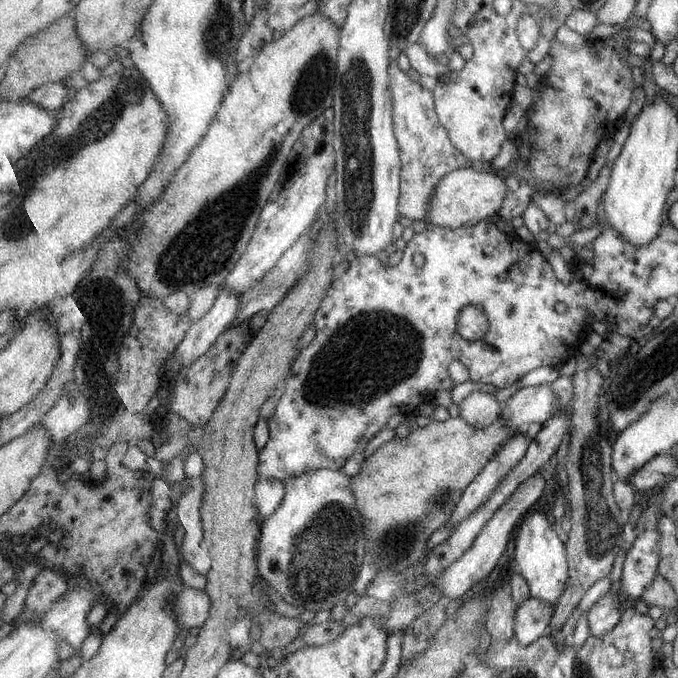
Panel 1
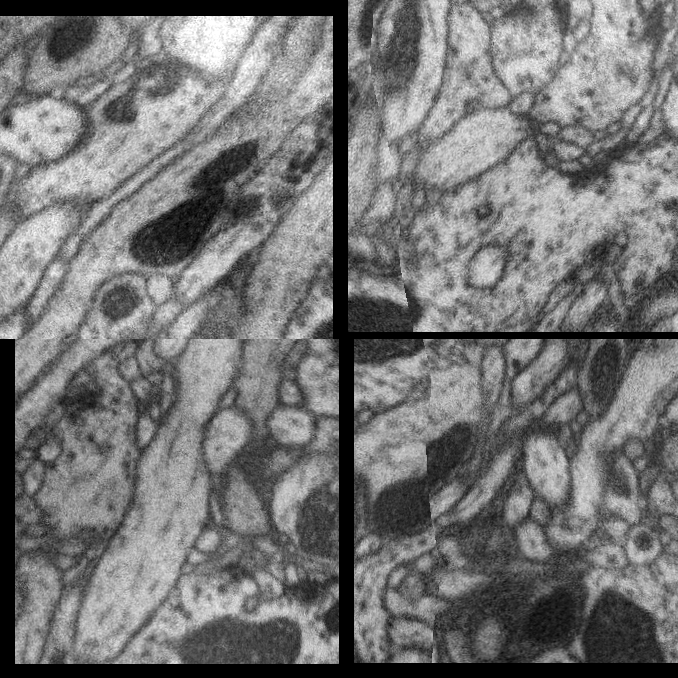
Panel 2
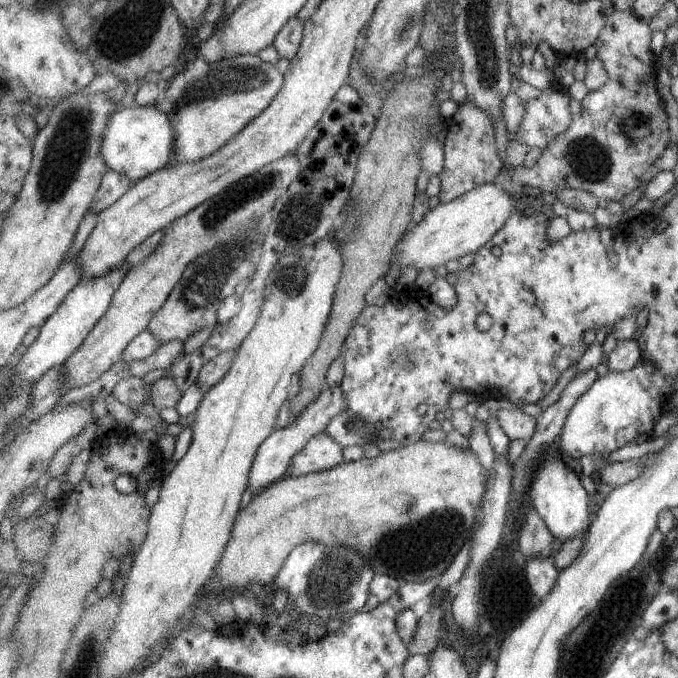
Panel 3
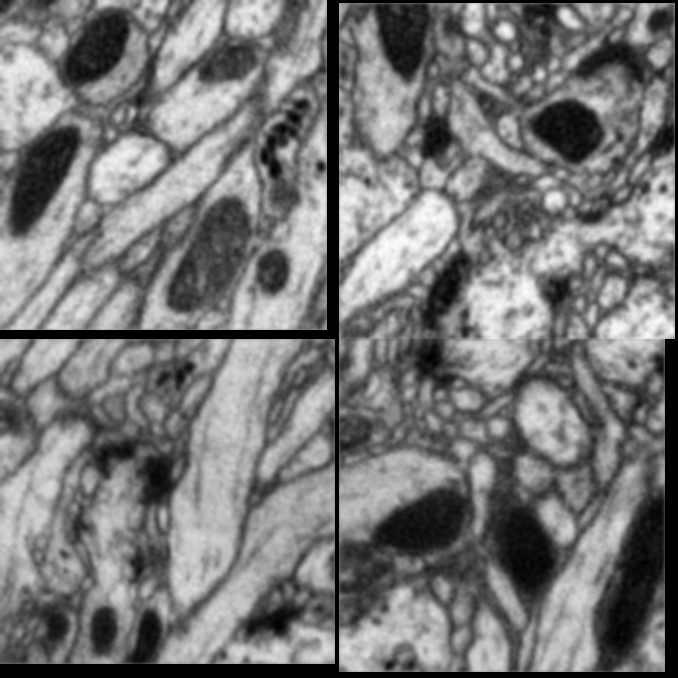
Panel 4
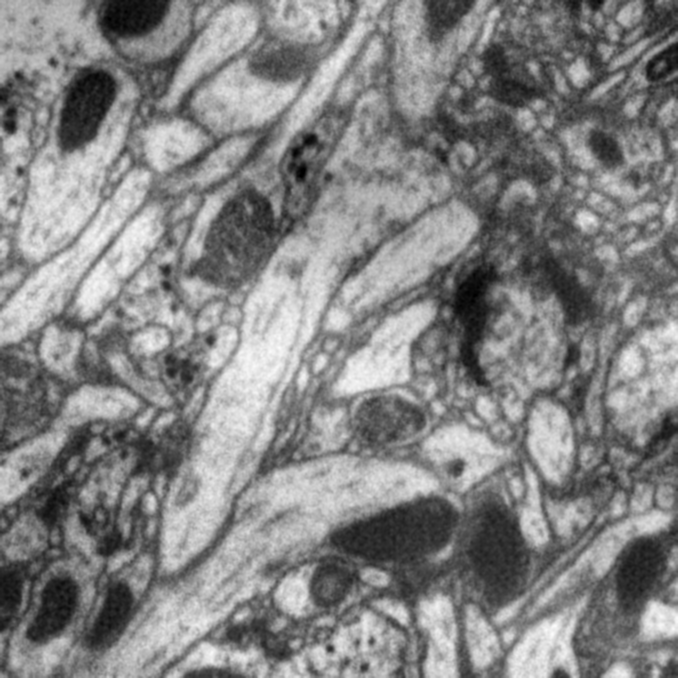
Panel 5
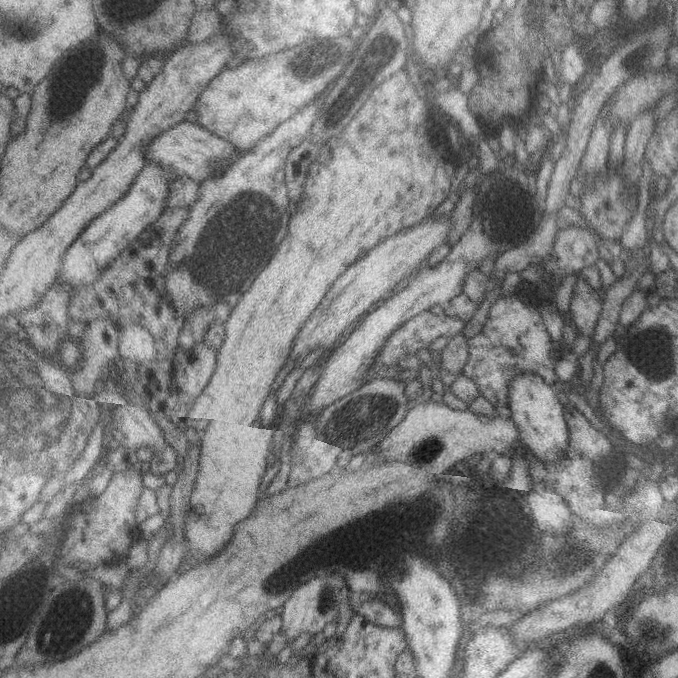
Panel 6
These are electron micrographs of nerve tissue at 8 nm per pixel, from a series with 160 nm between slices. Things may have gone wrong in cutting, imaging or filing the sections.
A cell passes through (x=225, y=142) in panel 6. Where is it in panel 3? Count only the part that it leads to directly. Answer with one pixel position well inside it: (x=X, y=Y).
(x=137, y=141)

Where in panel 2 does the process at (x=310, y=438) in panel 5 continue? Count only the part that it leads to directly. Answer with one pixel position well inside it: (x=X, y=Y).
(x=291, y=426)

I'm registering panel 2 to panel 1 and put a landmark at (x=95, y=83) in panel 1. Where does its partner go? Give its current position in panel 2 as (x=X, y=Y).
(x=116, y=82)

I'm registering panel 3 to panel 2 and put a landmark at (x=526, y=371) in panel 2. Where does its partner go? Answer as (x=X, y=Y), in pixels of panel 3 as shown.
(x=547, y=443)

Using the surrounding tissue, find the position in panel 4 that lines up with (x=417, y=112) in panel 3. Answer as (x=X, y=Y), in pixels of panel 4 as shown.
(x=389, y=112)

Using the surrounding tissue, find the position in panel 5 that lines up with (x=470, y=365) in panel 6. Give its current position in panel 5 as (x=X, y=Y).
(x=489, y=376)

